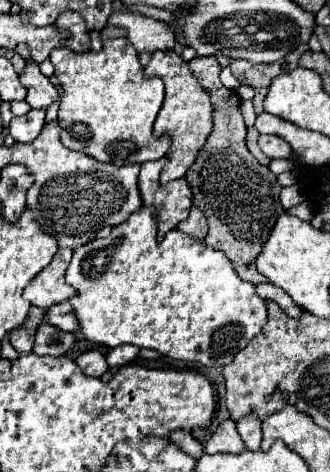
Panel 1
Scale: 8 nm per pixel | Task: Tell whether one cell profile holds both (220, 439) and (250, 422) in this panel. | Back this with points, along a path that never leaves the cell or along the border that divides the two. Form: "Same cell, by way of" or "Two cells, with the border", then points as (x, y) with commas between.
Two cells, with the border (236, 421), (237, 430), (239, 431), (239, 434), (241, 435), (243, 442), (245, 443), (246, 449)

